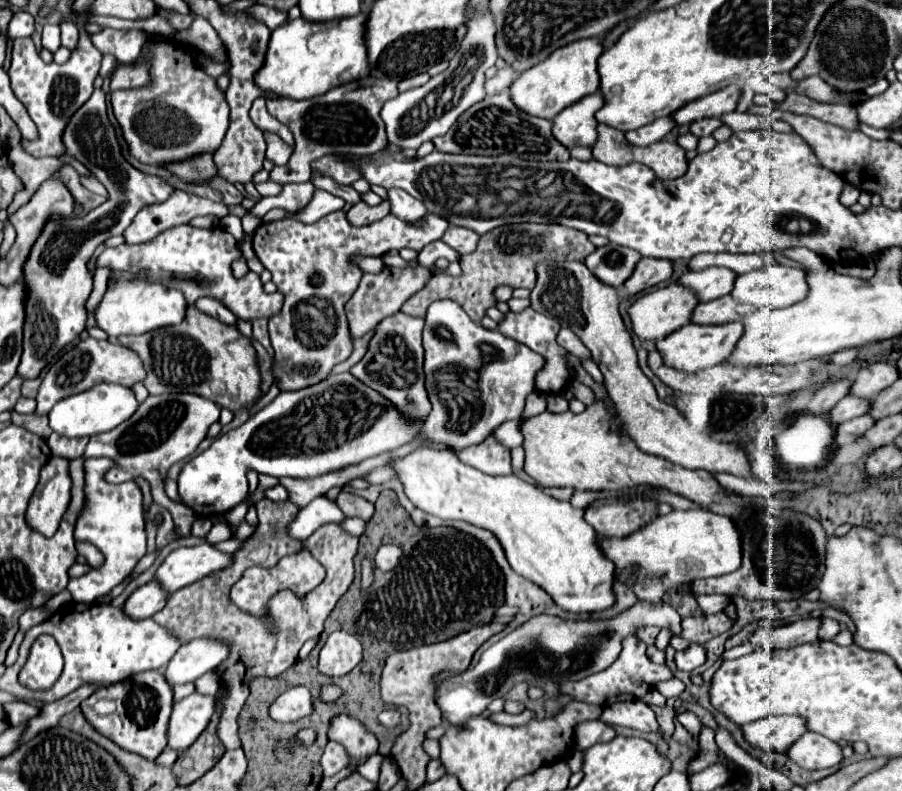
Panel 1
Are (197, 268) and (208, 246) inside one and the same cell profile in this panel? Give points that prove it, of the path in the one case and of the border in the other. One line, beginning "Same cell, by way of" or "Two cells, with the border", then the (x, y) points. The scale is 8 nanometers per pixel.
Same cell, by way of (196, 256)

